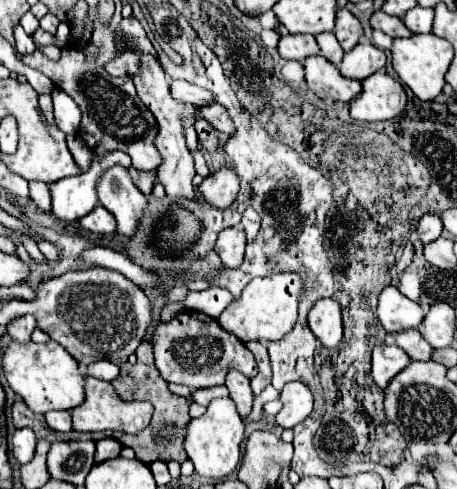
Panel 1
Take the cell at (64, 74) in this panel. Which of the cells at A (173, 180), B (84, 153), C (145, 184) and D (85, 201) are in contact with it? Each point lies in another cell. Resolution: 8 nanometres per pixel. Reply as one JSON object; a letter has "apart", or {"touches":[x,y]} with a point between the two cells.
{"A":{"touches":[156,121]},"B":{"touches":[84,142]},"C":{"touches":[142,170]},"D":{"touches":[114,150]}}

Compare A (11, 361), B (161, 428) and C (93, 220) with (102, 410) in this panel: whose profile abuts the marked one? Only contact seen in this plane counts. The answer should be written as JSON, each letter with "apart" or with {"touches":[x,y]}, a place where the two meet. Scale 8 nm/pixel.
{"A":{"touches":[84,394]},"B":{"touches":[127,400]},"C":"apart"}

